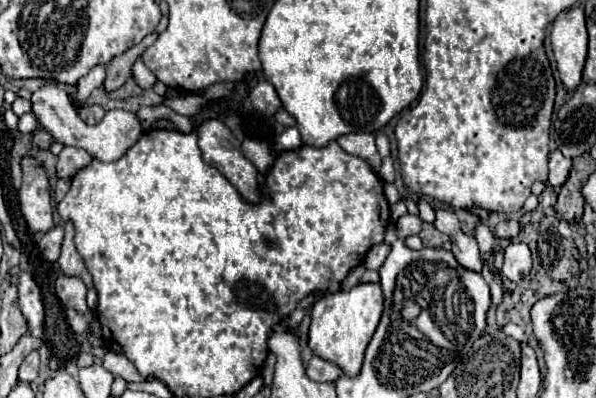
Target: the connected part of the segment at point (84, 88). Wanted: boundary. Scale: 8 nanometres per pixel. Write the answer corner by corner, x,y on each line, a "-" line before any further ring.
97,64
93,70
89,70
87,76
83,76
79,82
77,82
77,102
85,102
87,96
91,94
91,90
99,88
105,80
105,66
103,64

